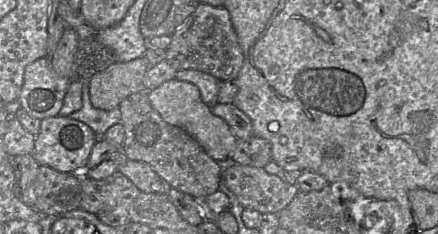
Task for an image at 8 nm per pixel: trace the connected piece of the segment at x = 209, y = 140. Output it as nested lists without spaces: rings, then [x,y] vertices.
[[[176,78],[165,81],[149,92],[149,101],[165,122],[186,131],[212,159],[220,162],[231,157],[237,138],[228,123],[214,115],[212,110],[202,101],[196,85]]]

